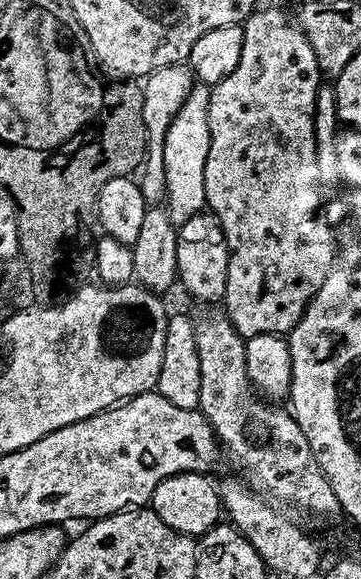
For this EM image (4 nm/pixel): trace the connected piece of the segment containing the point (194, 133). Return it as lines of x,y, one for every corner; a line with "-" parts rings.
201,83
192,85
186,102
170,121
164,139
164,155
162,156
164,179
166,180
164,203
168,208
170,218
178,227
206,209
204,163
208,163
208,151
210,150
210,128
208,127
210,91
211,86
209,85

